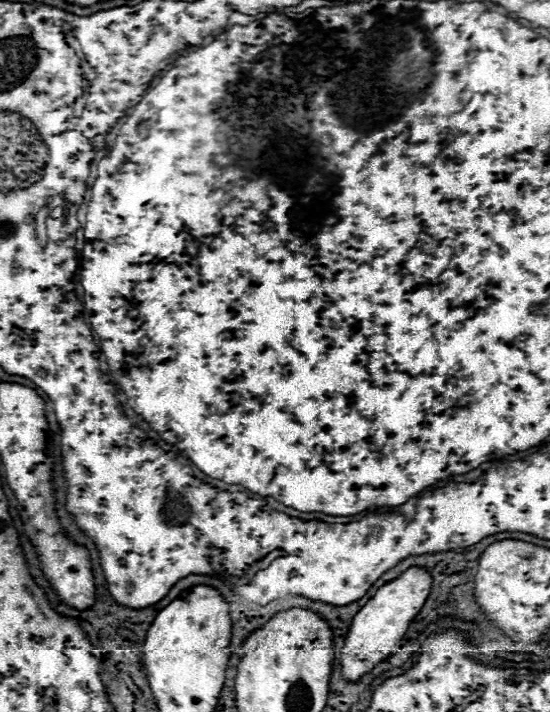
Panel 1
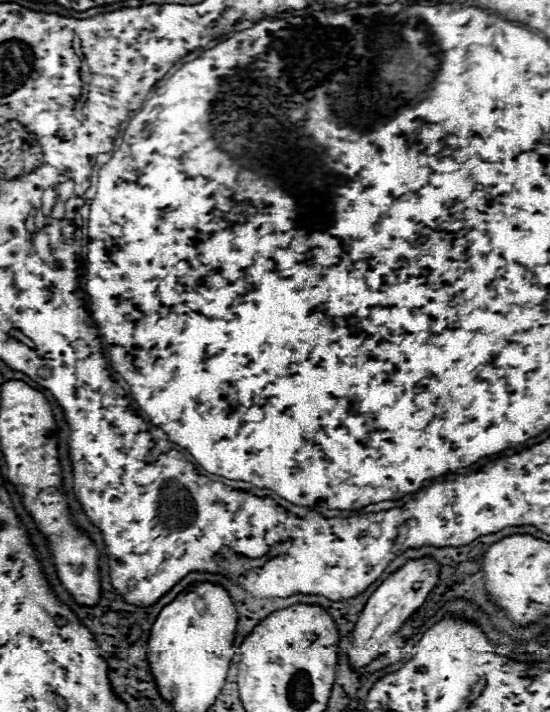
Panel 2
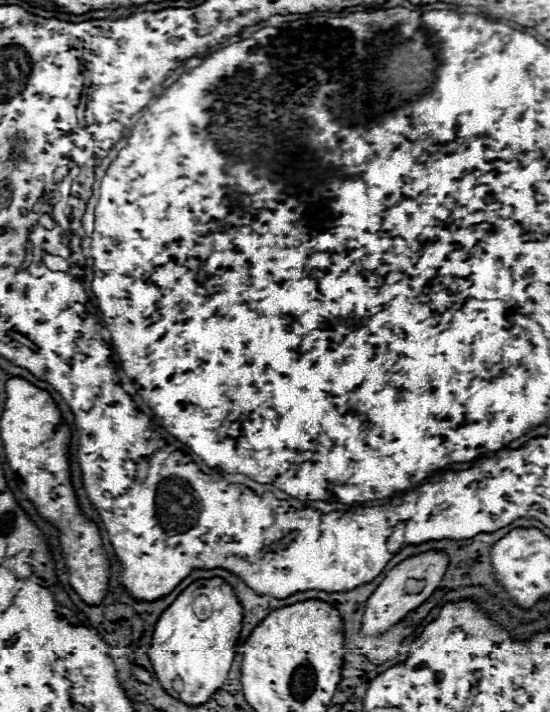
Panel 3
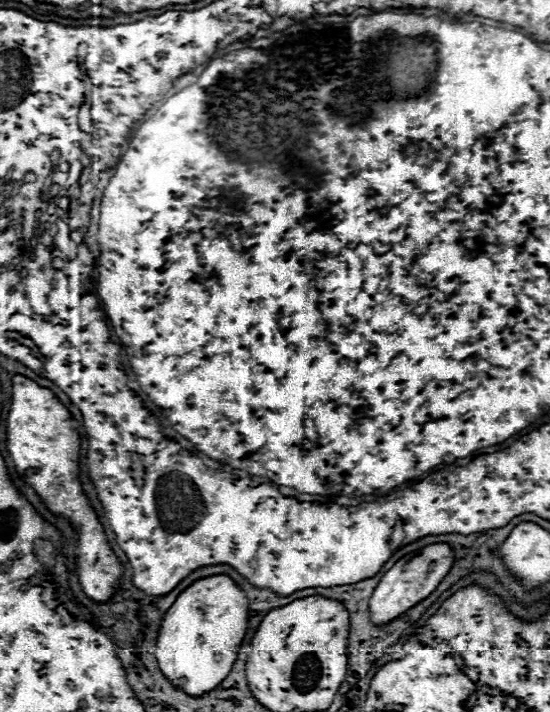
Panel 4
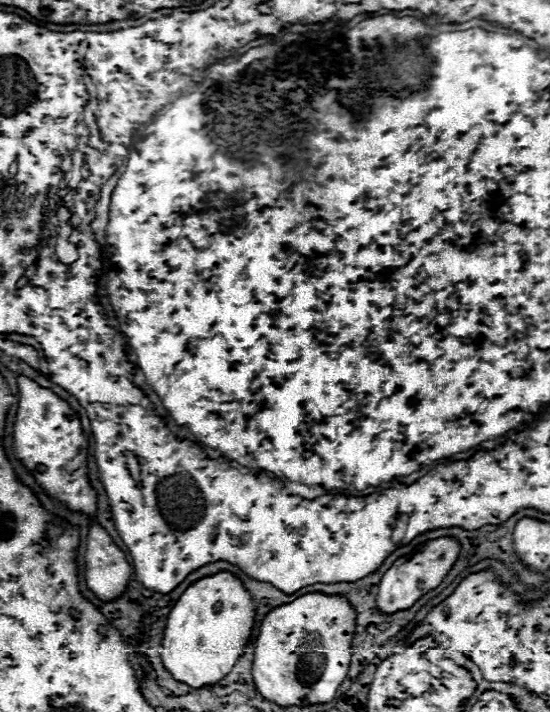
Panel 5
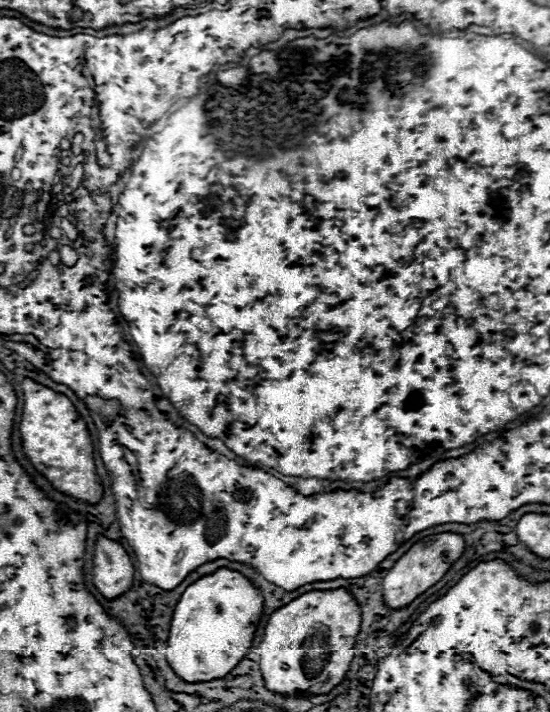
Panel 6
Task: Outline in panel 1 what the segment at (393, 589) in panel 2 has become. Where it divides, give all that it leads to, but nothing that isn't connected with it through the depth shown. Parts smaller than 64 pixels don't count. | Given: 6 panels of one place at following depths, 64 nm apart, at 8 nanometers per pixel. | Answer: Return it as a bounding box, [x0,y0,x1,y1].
[340,568,432,682]

